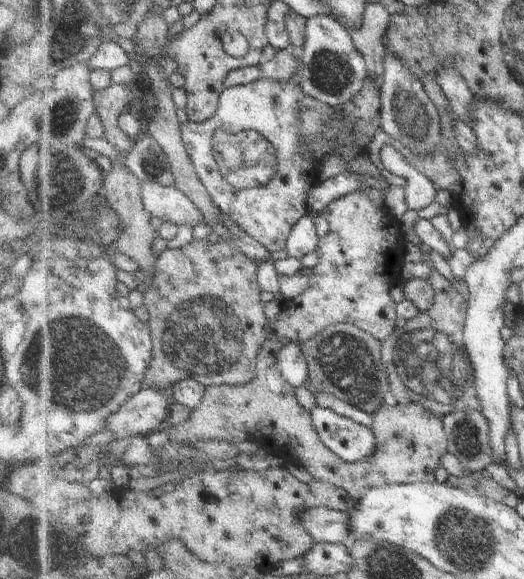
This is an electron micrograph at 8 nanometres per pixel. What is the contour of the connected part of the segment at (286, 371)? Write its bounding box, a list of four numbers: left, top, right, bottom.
[278,343,309,388]

